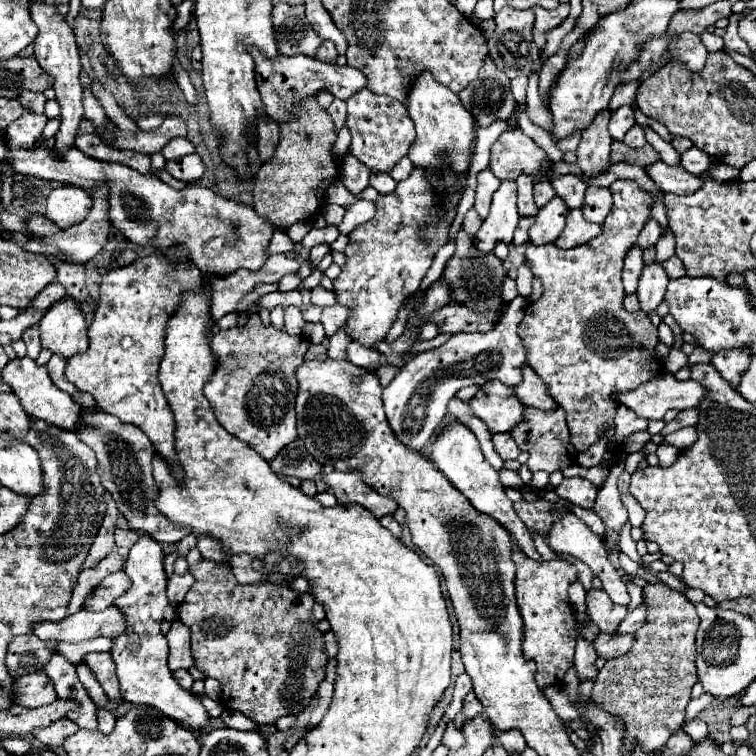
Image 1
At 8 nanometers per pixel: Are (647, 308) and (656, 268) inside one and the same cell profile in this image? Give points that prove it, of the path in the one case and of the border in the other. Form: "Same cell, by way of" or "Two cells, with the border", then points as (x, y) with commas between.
Same cell, by way of (651, 304), (657, 282)

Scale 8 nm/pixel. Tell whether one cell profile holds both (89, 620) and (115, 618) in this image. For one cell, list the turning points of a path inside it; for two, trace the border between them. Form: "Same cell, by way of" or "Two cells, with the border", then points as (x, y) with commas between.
Same cell, by way of (102, 618)

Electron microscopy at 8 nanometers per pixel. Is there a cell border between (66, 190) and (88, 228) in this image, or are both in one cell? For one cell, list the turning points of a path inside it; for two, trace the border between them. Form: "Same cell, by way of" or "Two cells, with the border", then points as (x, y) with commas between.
Two cells, with the border (45, 216), (49, 221), (52, 221), (52, 224), (56, 225), (56, 228), (62, 230), (78, 225), (91, 210), (92, 199), (89, 193)

